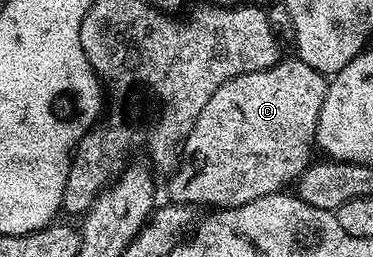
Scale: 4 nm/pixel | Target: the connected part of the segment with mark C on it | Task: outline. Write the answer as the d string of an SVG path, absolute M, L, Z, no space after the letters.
M282 58L274 66L270 66L266 70L258 70L250 74L242 74L236 76L232 80L228 80L222 86L218 86L218 90L214 90L214 94L210 98L210 102L206 102L206 106L202 106L202 112L198 114L192 127L187 129L186 135L182 141L182 152L188 157L179 161L178 167L167 177L168 180L168 197L169 201L182 204L185 206L197 206L196 204L209 204L212 210L221 210L224 208L237 208L246 202L254 202L254 198L262 198L269 196L275 192L287 189L289 185L300 179L300 175L304 173L305 168L313 163L314 145L316 142L316 116L320 113L322 102L326 98L326 90L328 89L328 80L318 71L314 70L314 66L306 66L306 62L302 62L299 58Z

